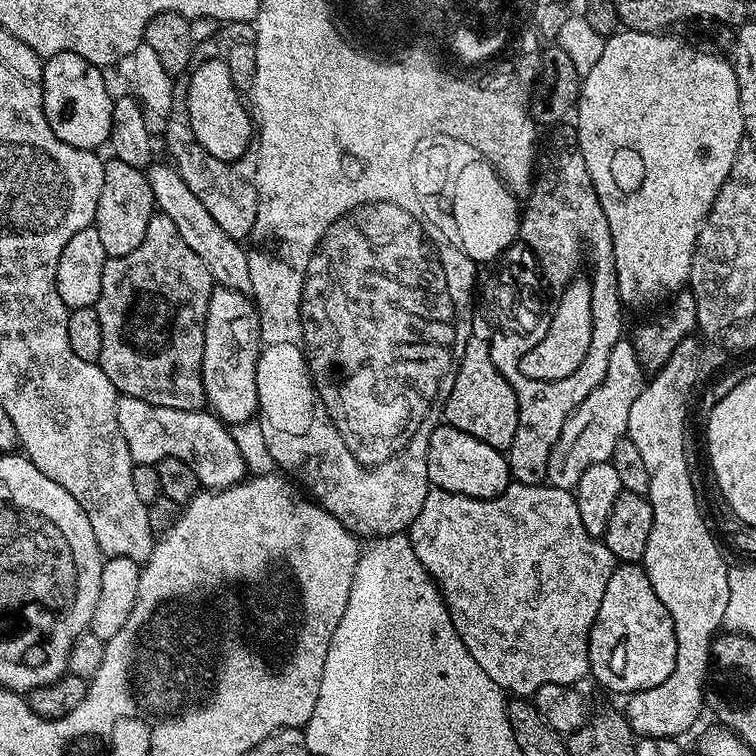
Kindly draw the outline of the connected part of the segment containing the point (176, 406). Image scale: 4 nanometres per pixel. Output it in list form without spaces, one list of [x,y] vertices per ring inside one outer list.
[[[163,214],[152,215],[146,236],[130,254],[105,259],[102,290],[94,306],[98,322],[102,322],[102,354],[98,363],[120,396],[142,398],[142,402],[170,406],[170,410],[199,412],[207,405],[202,382],[202,350],[213,291],[214,281],[210,270],[206,270],[206,262],[182,242],[178,226]]]

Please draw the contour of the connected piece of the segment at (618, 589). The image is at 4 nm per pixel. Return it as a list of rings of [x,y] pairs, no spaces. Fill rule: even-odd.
[[[636,562],[621,563],[610,574],[610,582],[606,582],[606,594],[602,594],[602,606],[598,606],[596,621],[588,635],[588,666],[591,679],[596,679],[604,688],[612,692],[645,692],[651,688],[662,686],[670,674],[674,674],[674,658],[678,654],[678,642],[674,638],[674,622],[658,602],[658,594],[654,594],[654,586],[650,586],[650,578],[643,567]]]

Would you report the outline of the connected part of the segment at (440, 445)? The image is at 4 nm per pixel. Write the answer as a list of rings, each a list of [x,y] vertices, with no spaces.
[[[443,422],[430,434],[426,466],[431,487],[479,500],[501,496],[510,483],[508,457],[501,449],[486,446],[486,442],[478,442],[478,438]]]

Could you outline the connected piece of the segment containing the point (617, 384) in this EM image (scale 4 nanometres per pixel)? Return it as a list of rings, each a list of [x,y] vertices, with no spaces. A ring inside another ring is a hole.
[[[622,338],[614,346],[614,350],[610,350],[606,378],[602,378],[600,385],[590,394],[586,394],[584,401],[566,418],[558,442],[554,450],[550,450],[544,474],[551,487],[575,489],[582,470],[586,470],[588,464],[611,461],[614,446],[621,438],[627,437],[630,406],[634,406],[634,398],[638,398],[645,383],[646,369],[640,363],[631,339]],[[603,412],[616,412],[616,428],[606,417],[600,416]]]

